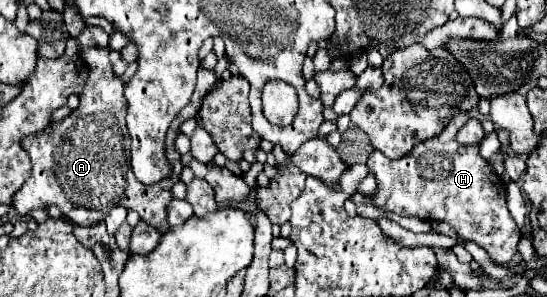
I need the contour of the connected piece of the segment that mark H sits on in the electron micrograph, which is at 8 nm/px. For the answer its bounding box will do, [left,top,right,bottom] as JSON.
[351,113,521,265]

